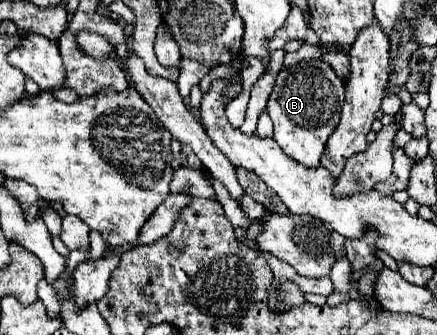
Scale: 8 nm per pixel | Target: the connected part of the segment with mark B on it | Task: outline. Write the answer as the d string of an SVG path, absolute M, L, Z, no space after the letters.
M321 59L301 61L289 69L279 71L271 99L267 103L267 113L275 125L273 139L279 143L283 153L305 167L313 169L319 167L325 143L329 135L337 129L343 99L345 99L343 81Z

